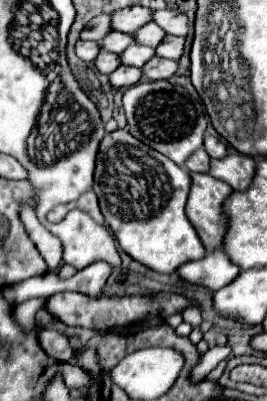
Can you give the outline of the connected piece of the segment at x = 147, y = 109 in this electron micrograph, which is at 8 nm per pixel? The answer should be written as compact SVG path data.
M144 81L136 87L124 89L124 111L128 131L144 145L170 157L174 163L184 165L186 159L202 147L204 131L208 125L208 113L202 101L192 99L184 87L172 85L170 81Z

